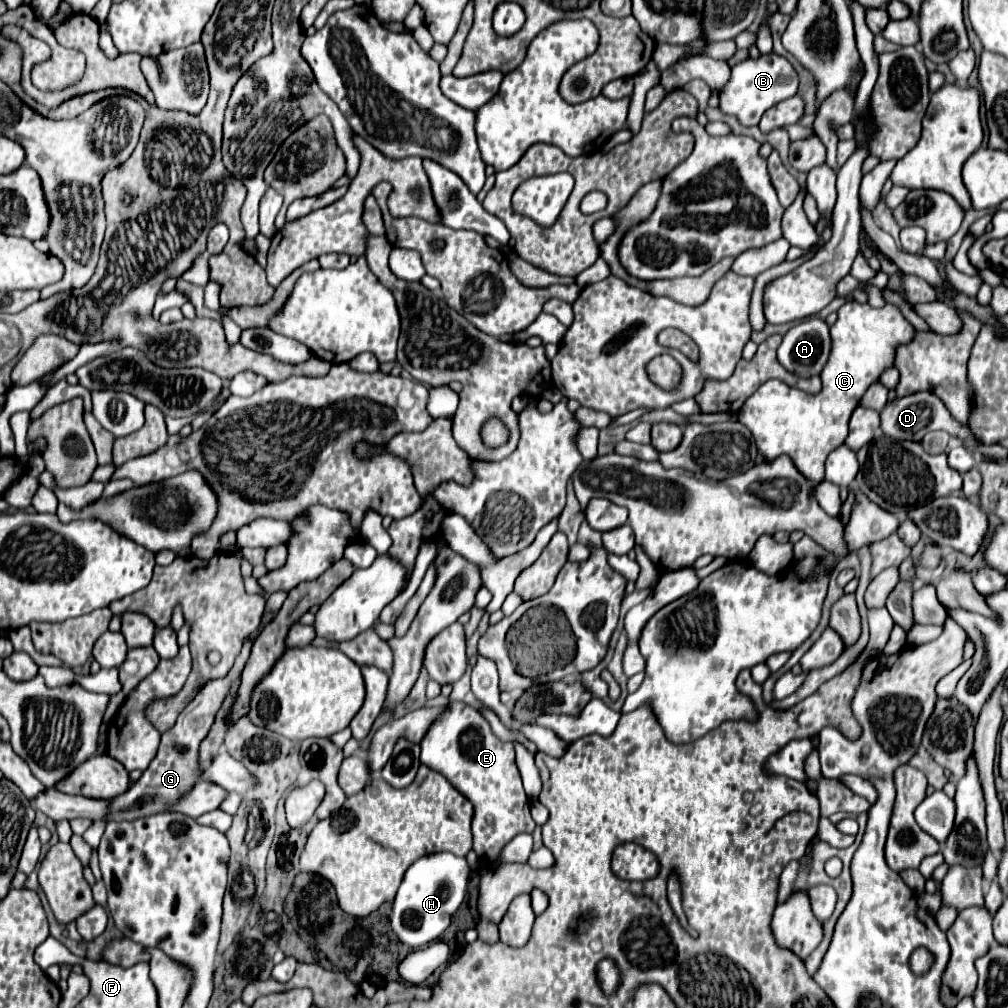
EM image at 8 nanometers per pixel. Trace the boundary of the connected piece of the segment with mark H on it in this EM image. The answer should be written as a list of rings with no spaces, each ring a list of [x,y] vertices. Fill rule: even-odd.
[[[438,852],[418,858],[404,874],[404,880],[398,888],[396,900],[392,904],[390,924],[394,934],[408,948],[424,948],[438,940],[444,930],[450,926],[452,916],[460,908],[466,890],[468,890],[470,868],[466,858],[454,856],[450,852]]]

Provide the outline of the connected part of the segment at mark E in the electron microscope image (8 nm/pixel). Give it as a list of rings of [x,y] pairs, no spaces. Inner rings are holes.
[[[462,702],[450,704],[444,718],[434,722],[420,746],[422,764],[442,774],[472,802],[474,852],[488,864],[504,864],[500,860],[504,846],[514,836],[524,832],[532,834],[536,828],[536,822],[530,816],[530,800],[526,800],[522,778],[514,762],[514,746],[498,740],[482,714]]]

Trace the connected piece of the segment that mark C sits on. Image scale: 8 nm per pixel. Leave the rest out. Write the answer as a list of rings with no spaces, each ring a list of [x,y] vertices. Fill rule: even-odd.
[[[856,300],[844,302],[844,306],[838,310],[838,320],[832,326],[832,352],[828,358],[828,364],[822,370],[822,390],[820,394],[812,396],[798,388],[790,388],[784,382],[768,380],[758,388],[754,396],[750,396],[744,406],[738,412],[738,422],[750,428],[754,434],[754,440],[758,444],[758,452],[766,456],[766,460],[774,460],[782,454],[788,454],[794,458],[794,464],[798,464],[798,470],[806,474],[812,482],[824,480],[824,462],[832,450],[844,444],[848,436],[848,422],[856,406],[860,404],[860,398],[864,392],[880,380],[882,372],[894,366],[894,352],[898,346],[904,346],[912,342],[916,336],[916,328],[904,318],[902,310],[890,302],[886,302],[882,308],[872,308],[870,304],[860,304]]]

